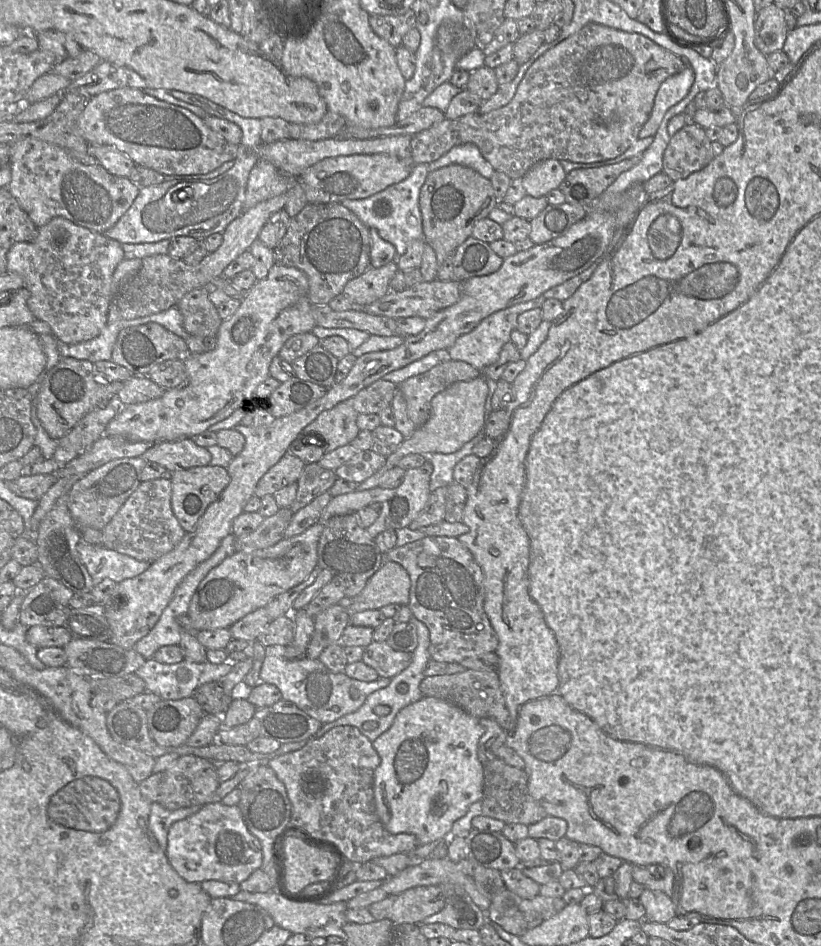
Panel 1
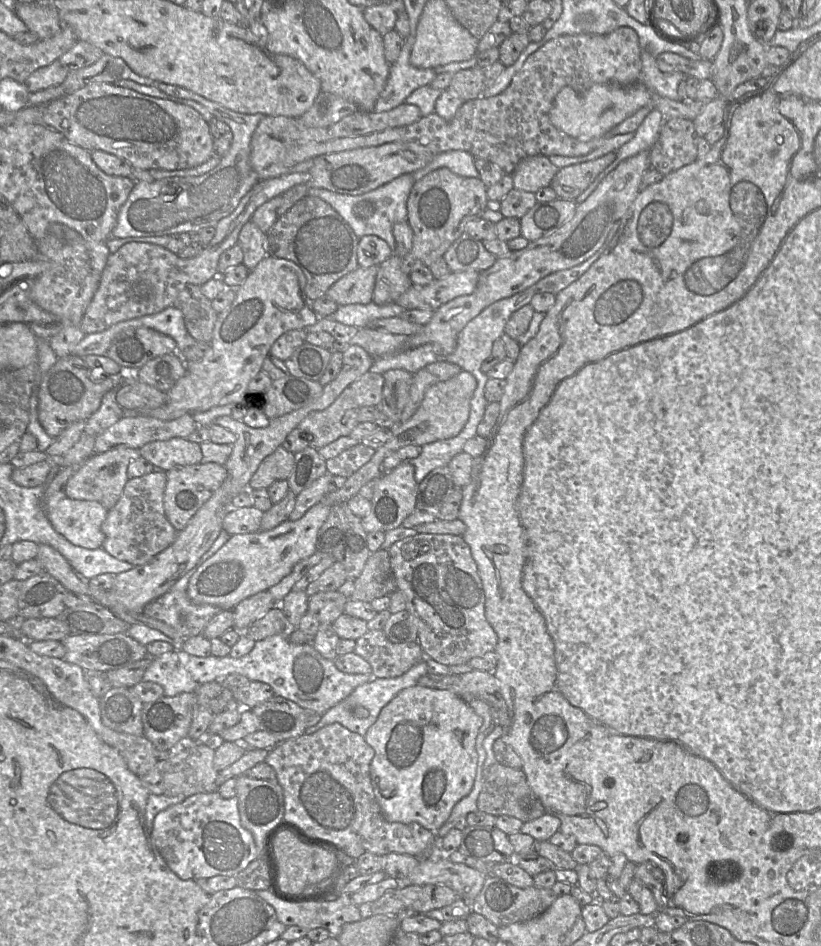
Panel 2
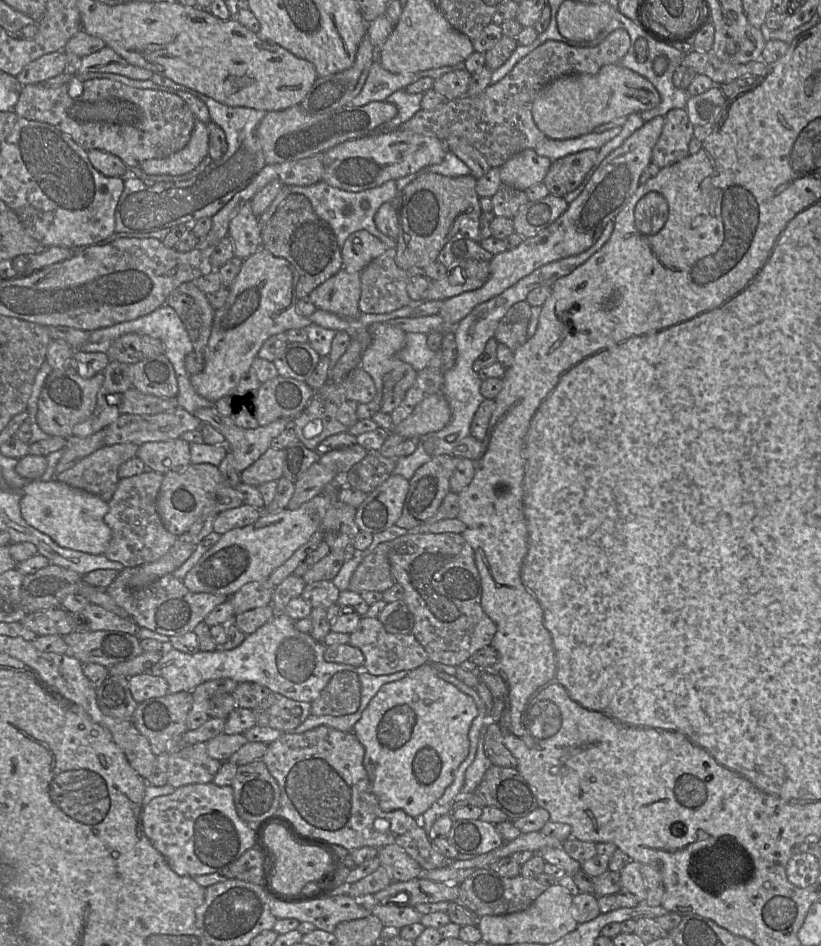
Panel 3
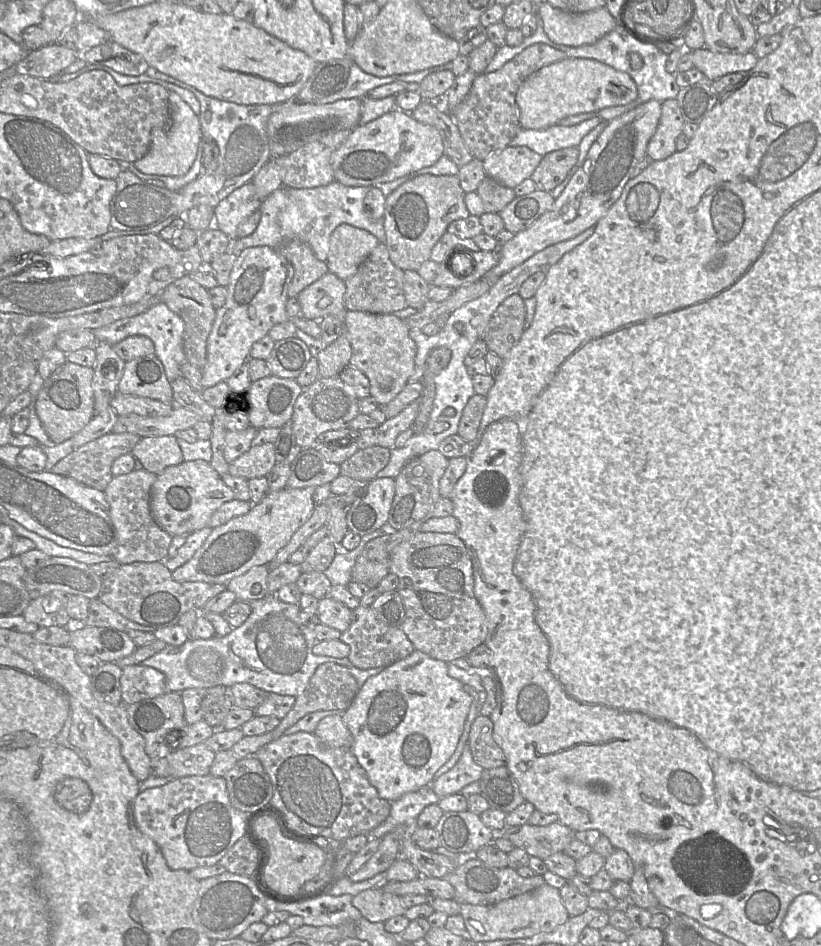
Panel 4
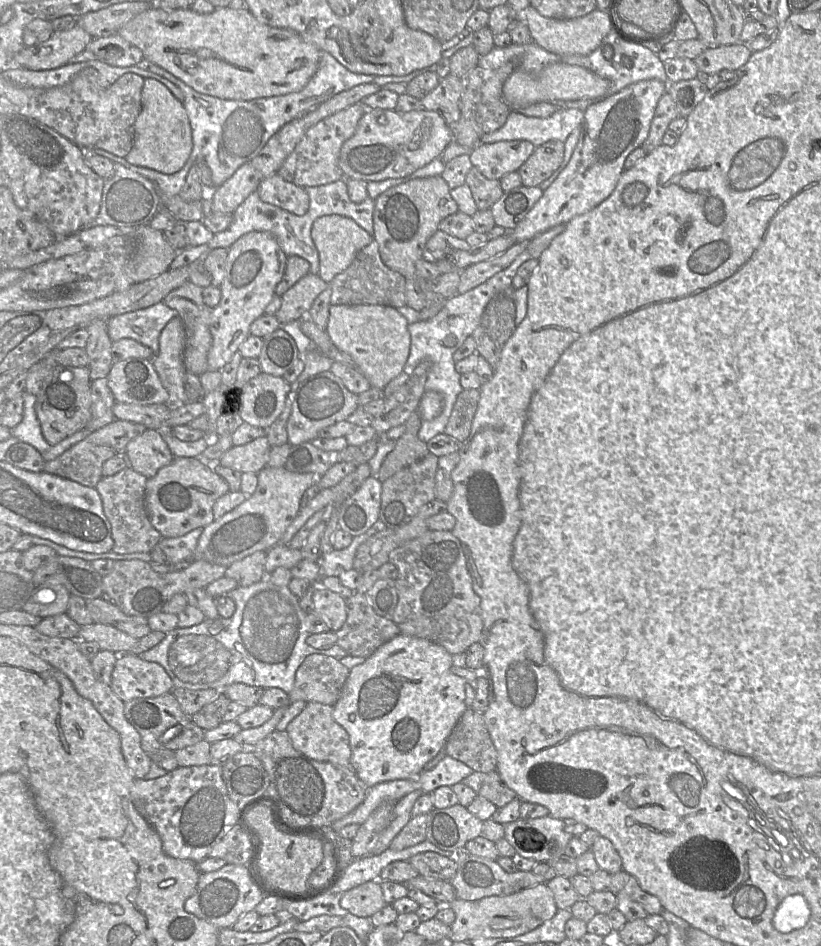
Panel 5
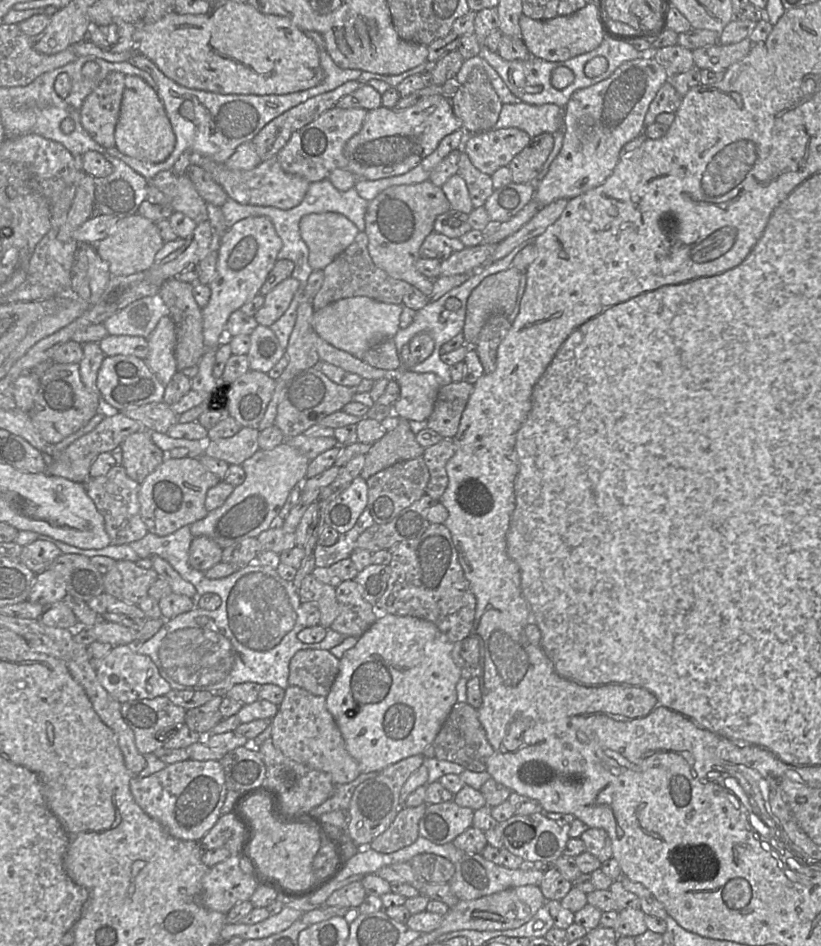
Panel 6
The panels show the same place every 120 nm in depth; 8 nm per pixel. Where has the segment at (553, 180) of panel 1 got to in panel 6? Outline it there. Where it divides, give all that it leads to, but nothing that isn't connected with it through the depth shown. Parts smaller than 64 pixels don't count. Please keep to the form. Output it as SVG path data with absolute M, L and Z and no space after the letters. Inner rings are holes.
M518 128L490 129L469 134L462 146L472 164L481 172L492 175L501 167L508 166L511 160L530 142L531 137Z

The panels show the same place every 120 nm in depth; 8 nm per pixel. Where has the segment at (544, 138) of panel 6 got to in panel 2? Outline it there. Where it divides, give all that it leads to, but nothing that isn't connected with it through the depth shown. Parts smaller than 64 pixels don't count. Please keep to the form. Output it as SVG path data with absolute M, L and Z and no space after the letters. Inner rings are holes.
M610 152L593 160L560 168L550 187L559 199L575 201L616 158L616 153Z

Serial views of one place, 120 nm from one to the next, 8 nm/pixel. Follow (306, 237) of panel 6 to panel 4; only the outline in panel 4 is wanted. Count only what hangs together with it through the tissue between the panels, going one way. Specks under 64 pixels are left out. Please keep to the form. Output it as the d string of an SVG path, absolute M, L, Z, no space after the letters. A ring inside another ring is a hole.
M350 224L339 225L330 237L326 259L329 272L345 281L357 272L379 242L376 236L365 229Z

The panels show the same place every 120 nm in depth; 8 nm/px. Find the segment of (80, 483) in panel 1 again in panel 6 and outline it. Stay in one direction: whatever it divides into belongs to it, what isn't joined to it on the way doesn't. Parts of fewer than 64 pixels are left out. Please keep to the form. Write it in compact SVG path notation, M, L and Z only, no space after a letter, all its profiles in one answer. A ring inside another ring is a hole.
M108 409L108 411L109 413L92 431L76 439L48 463L46 468L48 474L64 477L77 483L86 483L91 478L91 465L99 454L111 453L114 449L120 447L129 435L144 431L145 427L140 422L125 416L121 411L113 409Z

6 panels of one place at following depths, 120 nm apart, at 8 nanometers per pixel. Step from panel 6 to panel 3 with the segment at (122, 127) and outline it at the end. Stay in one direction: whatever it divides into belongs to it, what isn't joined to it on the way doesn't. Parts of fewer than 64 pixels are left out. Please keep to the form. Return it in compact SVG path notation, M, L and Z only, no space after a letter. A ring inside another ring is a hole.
M197 120L187 145L165 158L143 161L139 168L148 175L182 175L195 169L208 156L207 124Z

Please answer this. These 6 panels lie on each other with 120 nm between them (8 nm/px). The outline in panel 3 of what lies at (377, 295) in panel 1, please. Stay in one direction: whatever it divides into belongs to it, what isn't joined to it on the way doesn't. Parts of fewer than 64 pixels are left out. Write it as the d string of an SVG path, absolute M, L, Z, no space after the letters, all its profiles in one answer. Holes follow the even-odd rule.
M341 269L315 288L309 294L308 299L318 310L353 319L361 313L359 310L360 295L360 273Z

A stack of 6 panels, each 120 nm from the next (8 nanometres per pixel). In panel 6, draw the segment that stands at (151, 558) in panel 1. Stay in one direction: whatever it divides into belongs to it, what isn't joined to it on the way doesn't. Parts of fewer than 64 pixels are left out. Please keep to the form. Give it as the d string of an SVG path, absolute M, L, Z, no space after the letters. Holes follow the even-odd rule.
M115 465L105 475L90 478L83 483L88 496L104 518L105 531L111 544L124 545L142 539L148 529L140 514L138 492L140 483L132 480L121 465Z

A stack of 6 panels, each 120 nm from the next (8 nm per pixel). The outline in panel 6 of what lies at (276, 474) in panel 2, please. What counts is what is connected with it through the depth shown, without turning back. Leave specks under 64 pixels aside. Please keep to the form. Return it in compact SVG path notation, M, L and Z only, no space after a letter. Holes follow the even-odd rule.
M242 427L237 434L230 438L206 441L204 454L223 460L229 465L242 465L260 449L259 433L258 428Z

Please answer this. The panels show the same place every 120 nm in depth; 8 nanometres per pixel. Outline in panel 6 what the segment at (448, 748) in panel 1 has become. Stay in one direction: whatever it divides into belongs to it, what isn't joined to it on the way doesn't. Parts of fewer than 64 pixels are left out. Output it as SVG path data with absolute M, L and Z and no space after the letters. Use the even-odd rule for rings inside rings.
M380 613L377 621L339 659L339 672L326 696L326 706L361 773L381 771L404 758L422 754L434 741L458 701L456 685L464 676L464 670L452 658L453 645L430 621Z

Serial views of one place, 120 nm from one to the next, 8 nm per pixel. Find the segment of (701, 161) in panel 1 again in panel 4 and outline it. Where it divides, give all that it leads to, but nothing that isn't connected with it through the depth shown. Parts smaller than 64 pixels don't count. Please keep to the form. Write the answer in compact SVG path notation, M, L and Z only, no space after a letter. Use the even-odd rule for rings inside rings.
M676 99L663 101L657 129L647 145L647 155L657 161L674 154L677 151L676 139L682 133L685 122Z

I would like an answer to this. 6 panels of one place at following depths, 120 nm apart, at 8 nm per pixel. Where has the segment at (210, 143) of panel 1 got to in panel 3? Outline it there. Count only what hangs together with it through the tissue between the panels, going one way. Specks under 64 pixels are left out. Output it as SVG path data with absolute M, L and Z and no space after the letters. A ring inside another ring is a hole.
M72 77L57 87L30 84L22 87L13 111L28 120L48 123L88 150L112 153L127 165L139 167L148 159L165 158L190 140L196 117L187 103L167 91L140 89L107 78L84 81Z

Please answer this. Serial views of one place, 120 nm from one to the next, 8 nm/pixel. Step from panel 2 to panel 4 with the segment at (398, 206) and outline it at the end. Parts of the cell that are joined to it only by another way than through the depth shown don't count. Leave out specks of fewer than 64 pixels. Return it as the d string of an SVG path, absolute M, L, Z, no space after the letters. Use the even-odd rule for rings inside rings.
M336 180L328 185L314 188L281 187L261 201L261 219L256 230L245 237L229 240L227 252L238 254L245 248L269 246L274 249L285 240L299 239L308 244L315 256L326 261L330 250L330 237L341 224L350 224L372 233L382 243L386 241L383 221L369 217L363 200L370 187L346 186Z

